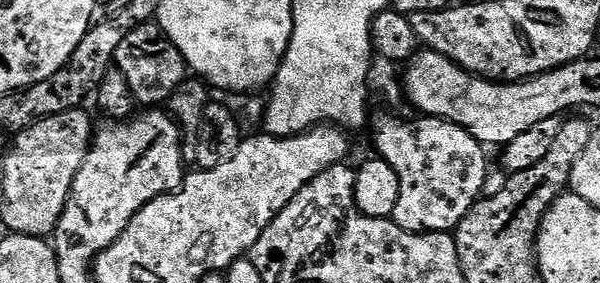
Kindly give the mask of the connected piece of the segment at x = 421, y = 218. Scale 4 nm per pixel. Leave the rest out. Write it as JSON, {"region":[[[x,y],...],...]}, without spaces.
{"region":[[[389,115],[393,117],[381,117],[377,121],[377,126],[374,127],[373,133],[377,136],[377,149],[380,160],[387,162],[399,175],[399,203],[395,203],[395,211],[391,220],[399,227],[403,227],[403,231],[411,231],[412,233],[448,233],[456,230],[457,224],[461,222],[465,216],[471,211],[471,207],[476,205],[479,198],[482,196],[481,188],[485,185],[485,153],[480,141],[476,141],[469,132],[463,127],[459,127],[450,121],[444,121],[441,117],[426,117],[418,116],[418,121],[400,121],[399,116]]]}

